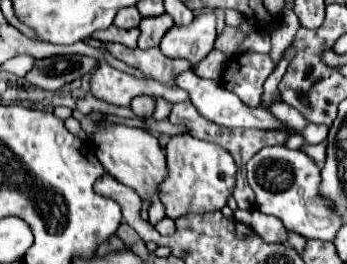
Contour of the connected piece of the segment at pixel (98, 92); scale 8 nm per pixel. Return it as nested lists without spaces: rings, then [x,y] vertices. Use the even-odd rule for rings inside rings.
[[[101,63],[97,67],[97,71],[93,73],[91,87],[93,87],[93,95],[97,99],[103,99],[113,105],[121,105],[121,107],[129,107],[131,99],[139,97],[139,95],[163,97],[169,103],[181,103],[181,101],[189,99],[187,91],[183,91],[179,87],[165,87],[151,79],[137,79],[129,73],[109,67],[107,63]]]

